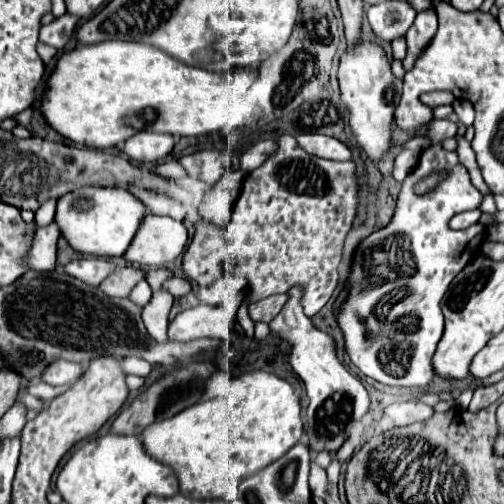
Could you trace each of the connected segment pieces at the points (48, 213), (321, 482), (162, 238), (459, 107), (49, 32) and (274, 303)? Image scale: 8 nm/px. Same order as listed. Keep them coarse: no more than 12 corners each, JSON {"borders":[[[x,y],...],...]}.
{"borders":[[[48,200],[36,210],[36,228],[50,224],[56,200]],[[311,454],[309,486],[322,500],[328,491],[326,471]],[[146,214],[122,256],[162,268],[188,242],[182,222]],[[455,99],[452,107],[466,127],[473,125],[474,107],[466,99]],[[78,16],[54,18],[40,28],[40,42],[64,48]],[[286,294],[250,304],[254,322],[270,322],[286,304]]]}

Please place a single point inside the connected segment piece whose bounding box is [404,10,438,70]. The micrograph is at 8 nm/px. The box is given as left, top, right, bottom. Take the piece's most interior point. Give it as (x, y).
(421, 33)

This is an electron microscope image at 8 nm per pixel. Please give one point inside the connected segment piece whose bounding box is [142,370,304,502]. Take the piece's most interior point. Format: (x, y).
(212, 445)

